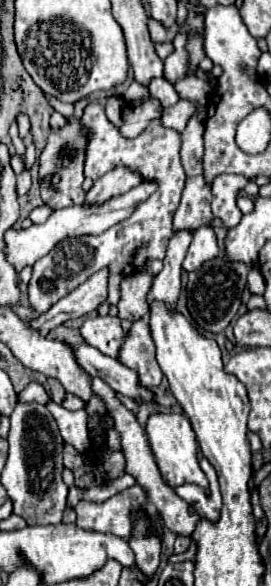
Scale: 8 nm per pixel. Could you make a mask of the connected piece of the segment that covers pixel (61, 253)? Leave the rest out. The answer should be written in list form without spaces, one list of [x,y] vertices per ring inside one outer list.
[[[90,102],[84,108],[80,124],[82,134],[88,138],[84,164],[84,174],[88,178],[98,180],[116,166],[126,166],[134,168],[134,172],[142,176],[142,182],[154,180],[158,188],[142,204],[138,204],[138,208],[134,208],[134,212],[126,220],[114,224],[114,228],[108,228],[100,236],[66,238],[52,252],[42,256],[42,260],[36,260],[32,280],[28,284],[28,296],[32,308],[40,314],[46,312],[62,296],[68,296],[68,292],[74,292],[78,284],[84,284],[94,272],[102,268],[110,268],[110,292],[102,302],[102,310],[118,304],[120,284],[126,276],[142,272],[148,260],[164,260],[166,246],[172,236],[172,216],[178,208],[182,188],[186,186],[186,170],[180,162],[180,132],[162,126],[160,118],[154,120],[154,124],[150,124],[150,128],[142,132],[142,136],[124,138],[120,128],[106,118],[104,104]]]

